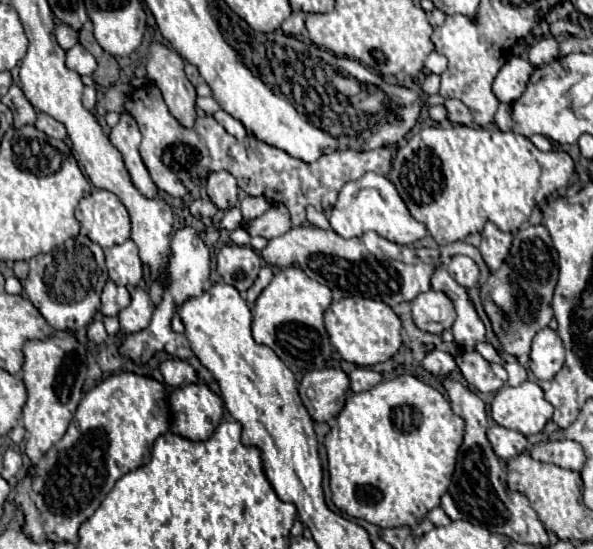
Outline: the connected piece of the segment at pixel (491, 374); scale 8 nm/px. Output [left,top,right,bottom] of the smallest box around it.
[456,352,508,392]

